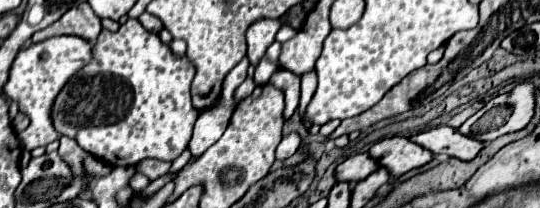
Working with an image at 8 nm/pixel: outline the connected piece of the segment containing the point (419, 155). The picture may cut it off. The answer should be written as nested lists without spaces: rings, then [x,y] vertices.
[[[399,135],[377,141],[369,149],[369,155],[381,167],[385,167],[393,179],[407,173],[409,169],[425,165],[433,157],[427,149],[423,149],[423,147],[411,143],[407,137],[399,137]]]

